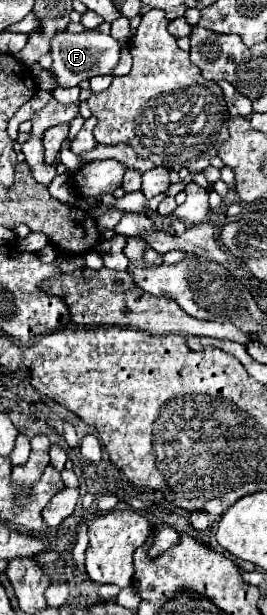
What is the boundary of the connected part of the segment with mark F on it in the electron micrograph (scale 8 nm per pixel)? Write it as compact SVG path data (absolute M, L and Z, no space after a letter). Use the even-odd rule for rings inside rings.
M60 31L52 37L50 55L54 61L50 71L56 77L56 87L68 89L68 87L82 83L84 79L92 79L96 75L112 73L116 63L118 63L118 57L120 57L120 45L110 35L104 35L98 31L84 31L78 35L72 35L68 31Z

